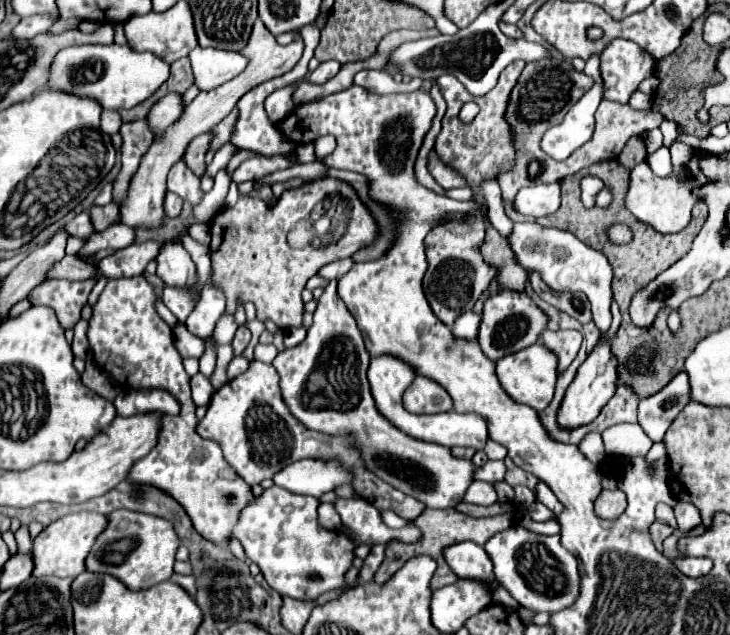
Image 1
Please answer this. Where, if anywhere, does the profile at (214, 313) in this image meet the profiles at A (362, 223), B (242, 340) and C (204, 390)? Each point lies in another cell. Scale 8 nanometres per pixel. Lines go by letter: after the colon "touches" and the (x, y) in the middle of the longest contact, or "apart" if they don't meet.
A: touches (222, 293)
B: apart
C: apart

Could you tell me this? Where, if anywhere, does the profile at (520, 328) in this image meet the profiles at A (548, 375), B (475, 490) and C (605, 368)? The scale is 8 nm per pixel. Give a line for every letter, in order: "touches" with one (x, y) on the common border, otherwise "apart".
A: touches (517, 351)
B: apart
C: apart

